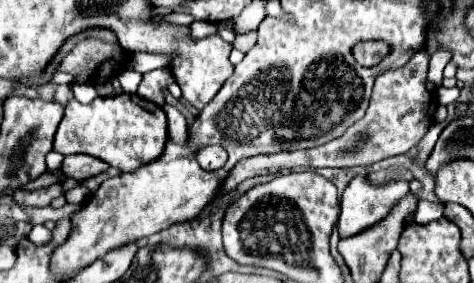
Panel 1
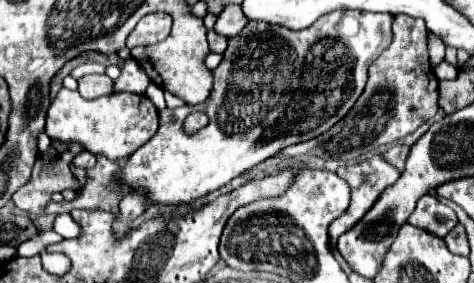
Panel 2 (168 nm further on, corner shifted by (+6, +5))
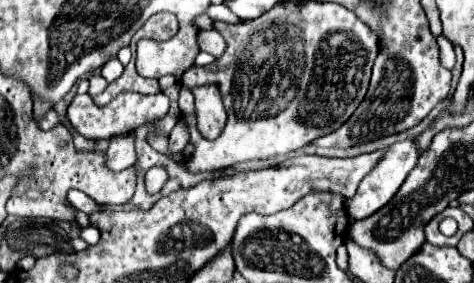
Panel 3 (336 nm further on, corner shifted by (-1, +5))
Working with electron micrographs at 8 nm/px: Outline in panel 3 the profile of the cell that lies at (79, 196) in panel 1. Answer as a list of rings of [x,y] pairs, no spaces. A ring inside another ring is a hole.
[[[70,190],[68,192],[68,200],[80,210],[80,212],[84,212],[84,214],[98,214],[98,212],[104,212],[104,208],[100,206],[100,204],[96,204],[90,196],[86,196],[84,192],[78,192],[78,190]]]

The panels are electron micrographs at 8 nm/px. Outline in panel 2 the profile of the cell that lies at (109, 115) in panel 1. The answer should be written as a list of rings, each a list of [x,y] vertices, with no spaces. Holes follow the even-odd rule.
[[[61,88],[47,112],[45,132],[51,140],[63,144],[81,144],[91,154],[103,154],[109,160],[123,160],[137,146],[149,142],[157,132],[157,108],[147,96],[115,92],[95,100],[85,100],[79,92]]]

